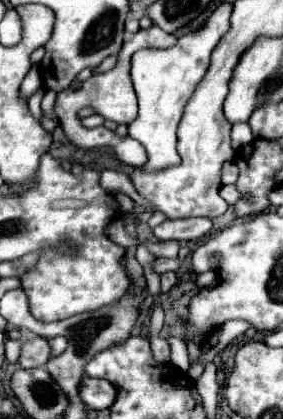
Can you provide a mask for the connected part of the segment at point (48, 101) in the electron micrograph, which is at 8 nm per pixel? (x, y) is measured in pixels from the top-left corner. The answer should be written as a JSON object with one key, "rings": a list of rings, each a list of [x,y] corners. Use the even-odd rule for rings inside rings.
{"rings":[[[47,90],[41,102],[41,109],[43,113],[53,118],[57,118],[54,111],[56,97],[57,93],[55,91]]]}

